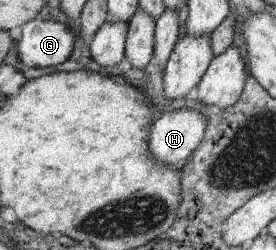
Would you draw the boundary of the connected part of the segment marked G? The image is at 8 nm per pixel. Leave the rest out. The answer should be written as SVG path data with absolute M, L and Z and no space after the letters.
M37 17L22 27L17 57L27 67L57 67L72 59L78 40L74 25Z

